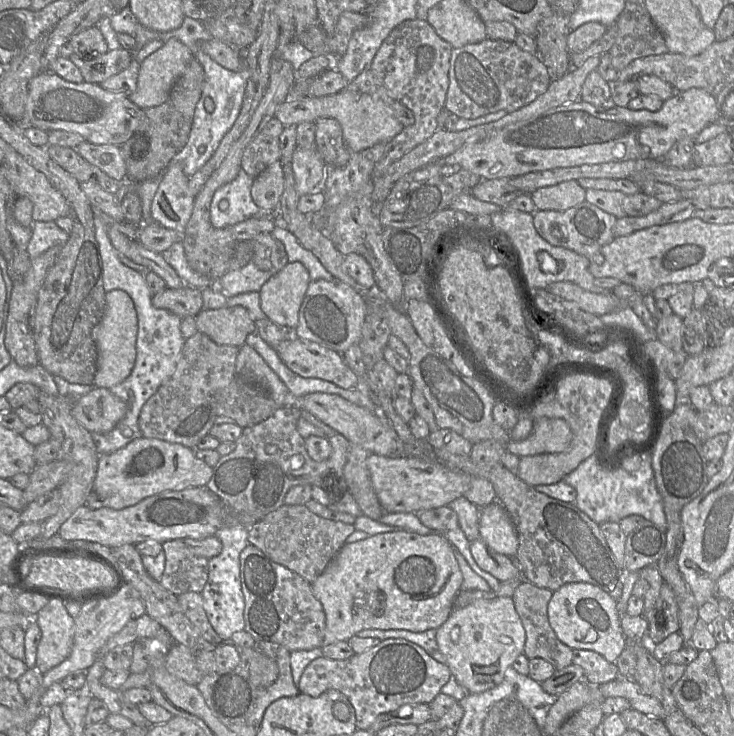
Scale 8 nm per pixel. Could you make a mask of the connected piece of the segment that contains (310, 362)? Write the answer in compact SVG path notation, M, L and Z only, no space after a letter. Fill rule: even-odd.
M295 337L278 344L275 351L288 368L302 377L326 380L344 389L361 383L361 377L347 365L343 353L316 342Z

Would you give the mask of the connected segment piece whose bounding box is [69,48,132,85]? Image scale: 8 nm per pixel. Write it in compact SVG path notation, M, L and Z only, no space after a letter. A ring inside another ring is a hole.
M119 48L109 50L105 54L90 60L82 59L75 54L72 54L69 58L80 70L84 82L100 85L111 76L126 69L132 61L132 54L123 48Z

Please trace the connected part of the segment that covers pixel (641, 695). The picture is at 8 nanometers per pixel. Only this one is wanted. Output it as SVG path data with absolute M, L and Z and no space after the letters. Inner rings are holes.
M621 676L598 686L604 699L621 697L629 701L631 709L663 720L665 710L658 699L646 693L633 679Z

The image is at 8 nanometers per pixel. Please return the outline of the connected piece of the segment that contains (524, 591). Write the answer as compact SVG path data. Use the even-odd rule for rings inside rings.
M523 581L511 598L526 633L524 654L528 659L543 659L552 664L556 670L560 670L573 663L573 649L558 639L549 624L547 608L553 592L546 588L539 588L528 581Z

